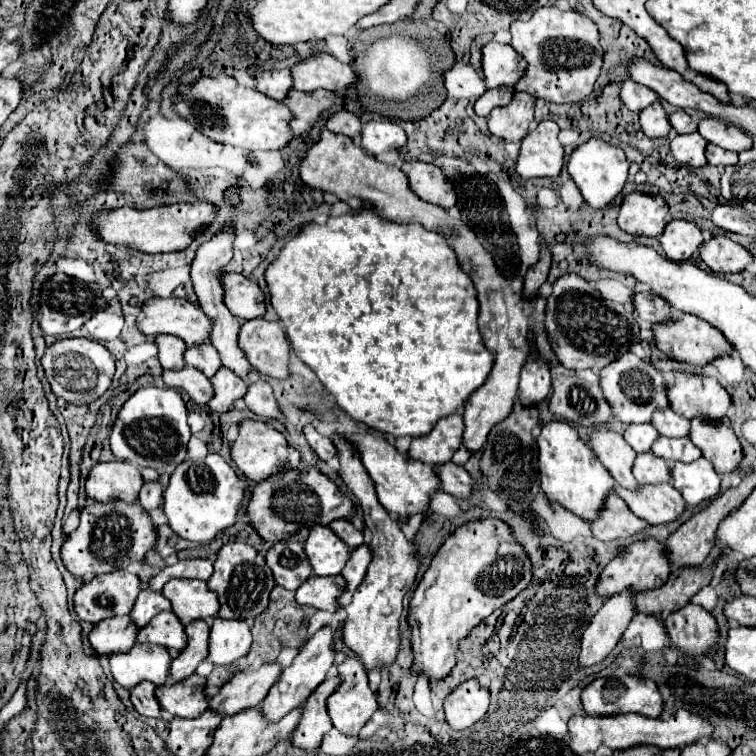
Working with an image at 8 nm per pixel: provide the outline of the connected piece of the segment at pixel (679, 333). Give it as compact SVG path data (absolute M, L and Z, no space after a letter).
M684 315L684 319L654 325L654 337L656 337L656 347L660 351L664 351L668 357L672 357L676 361L686 361L696 367L702 367L702 365L714 361L716 357L732 355L732 351L734 351L732 345L726 341L726 337L716 327L712 327L710 323L706 323L694 315Z

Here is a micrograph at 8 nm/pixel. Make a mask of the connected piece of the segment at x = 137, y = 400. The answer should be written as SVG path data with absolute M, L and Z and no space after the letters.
M144 387L138 389L120 409L110 435L112 453L124 461L136 461L140 467L164 467L168 463L182 463L186 445L190 441L190 427L186 423L186 403L176 389Z

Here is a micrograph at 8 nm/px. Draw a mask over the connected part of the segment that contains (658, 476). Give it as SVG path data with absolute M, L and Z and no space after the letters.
M640 453L634 461L634 477L640 485L656 485L670 481L670 463L654 453Z

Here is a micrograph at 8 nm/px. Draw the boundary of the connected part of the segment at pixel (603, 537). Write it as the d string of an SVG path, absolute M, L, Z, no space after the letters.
M610 493L606 499L604 513L590 523L592 533L600 541L614 541L614 539L628 539L630 535L640 533L648 523L644 519L636 517L624 499L620 499L616 493Z

